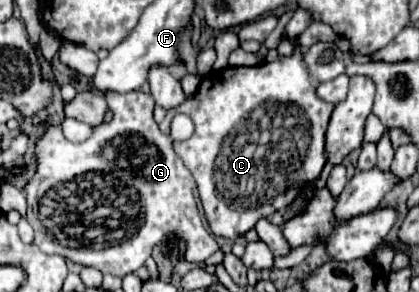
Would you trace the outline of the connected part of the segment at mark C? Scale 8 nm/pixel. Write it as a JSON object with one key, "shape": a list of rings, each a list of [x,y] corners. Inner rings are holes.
{"shape":[[[297,48],[293,56],[277,58],[265,66],[227,66],[213,70],[201,80],[191,98],[167,112],[159,128],[163,134],[169,134],[171,120],[179,112],[187,112],[193,118],[195,134],[189,140],[173,142],[173,150],[197,182],[211,232],[235,240],[255,228],[257,218],[269,218],[277,210],[283,212],[301,194],[305,184],[319,178],[325,166],[325,130],[333,108],[333,104],[317,98],[315,82],[303,66],[303,54]]]}

